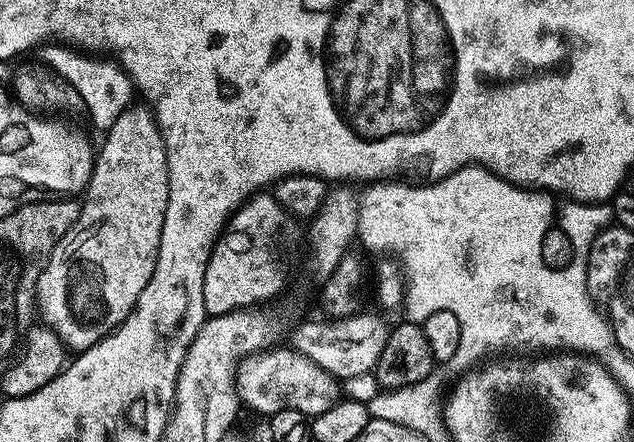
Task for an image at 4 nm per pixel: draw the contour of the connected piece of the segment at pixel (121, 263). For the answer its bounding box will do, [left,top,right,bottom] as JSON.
[36,106,168,353]

